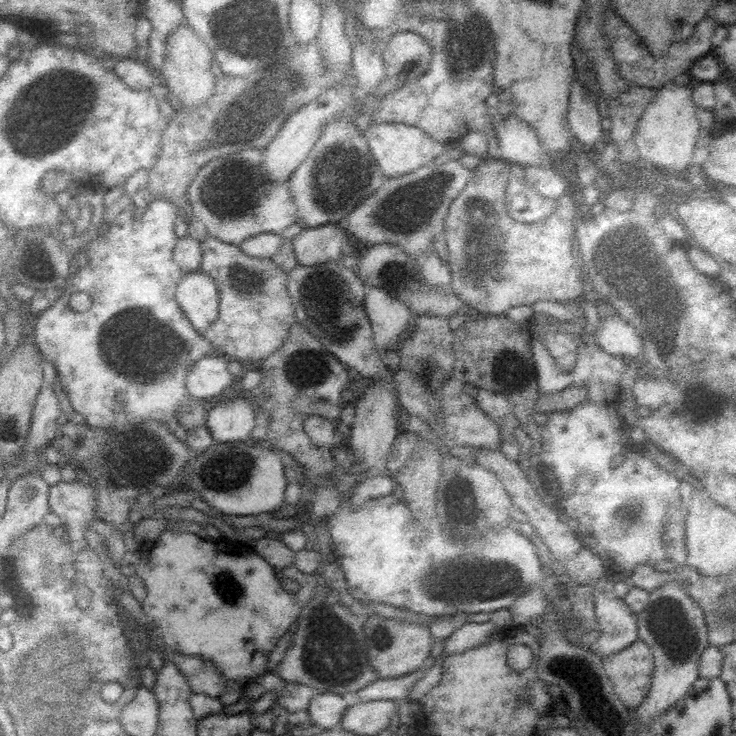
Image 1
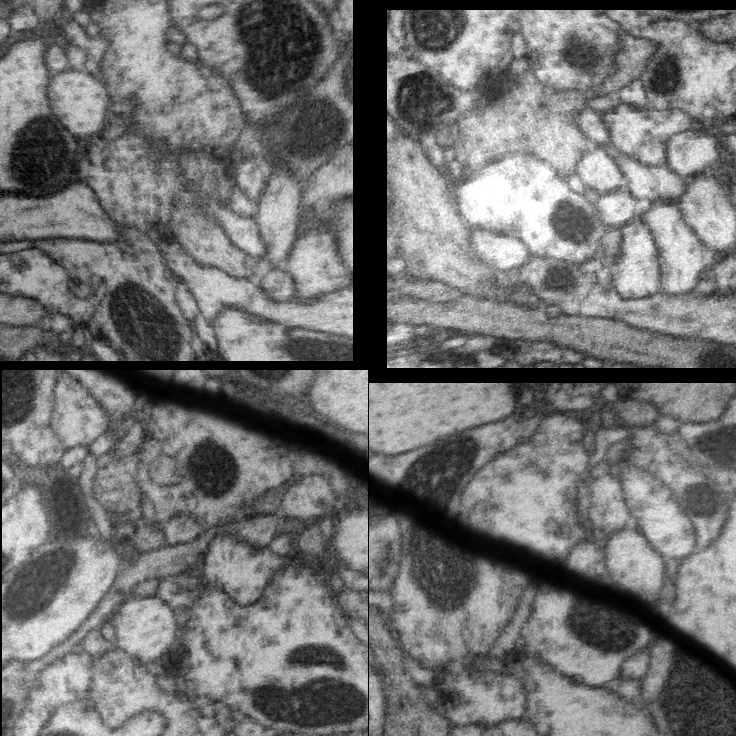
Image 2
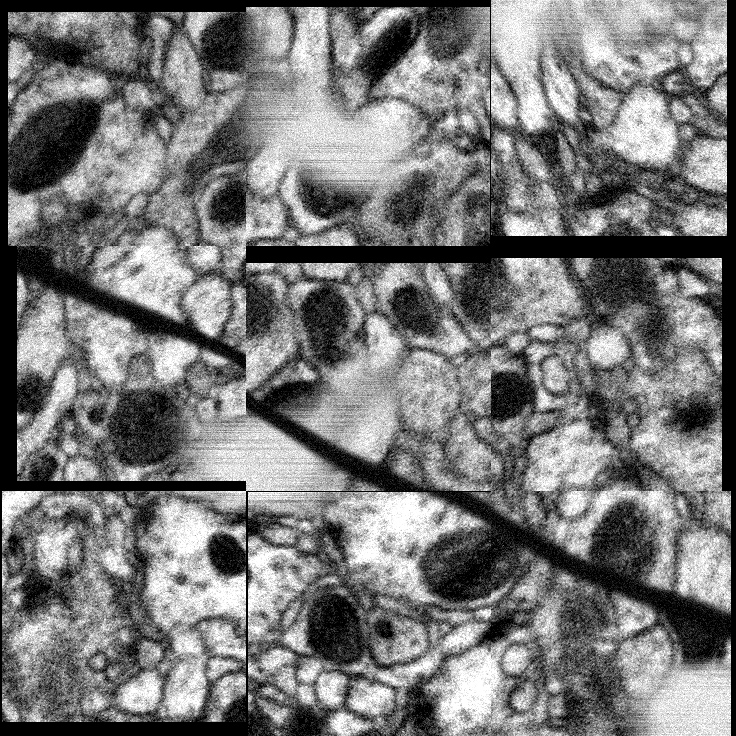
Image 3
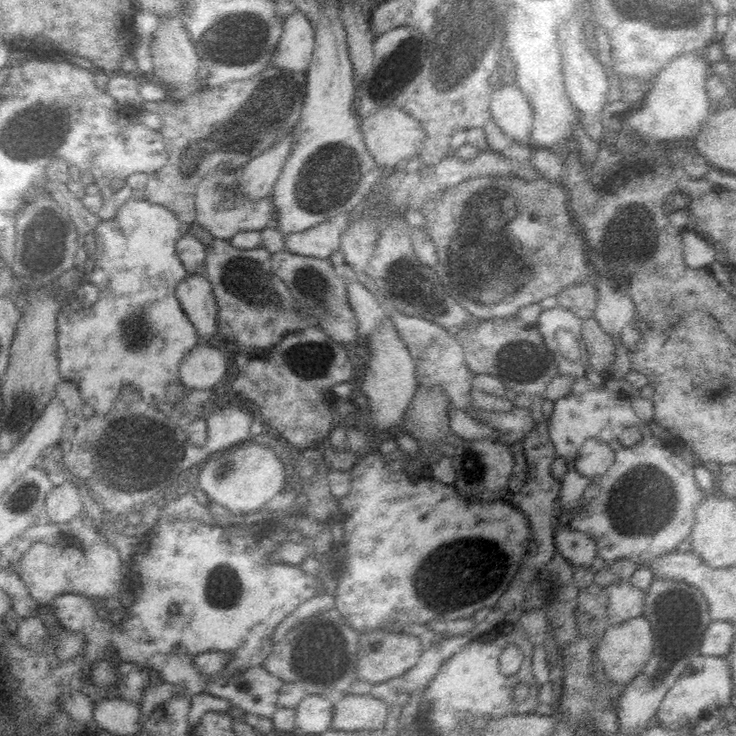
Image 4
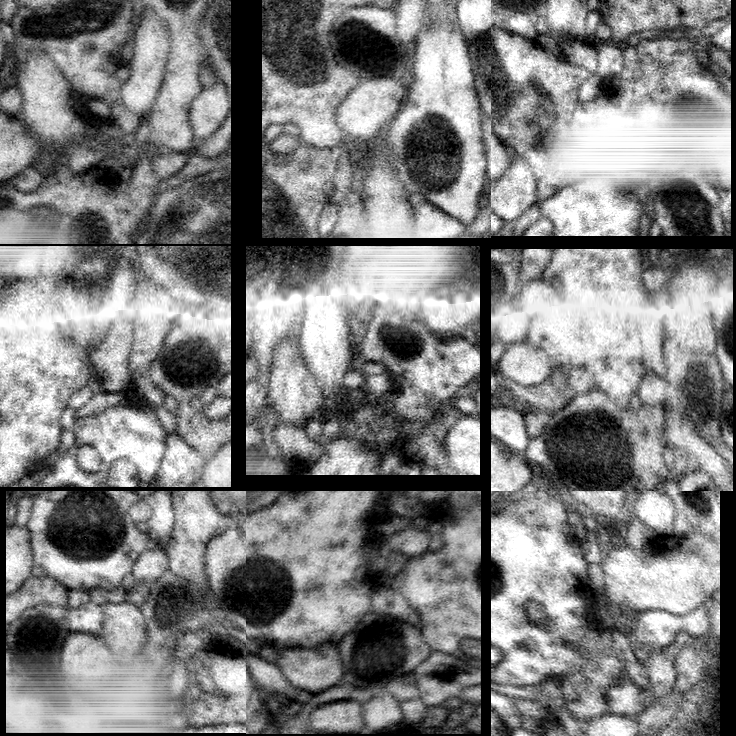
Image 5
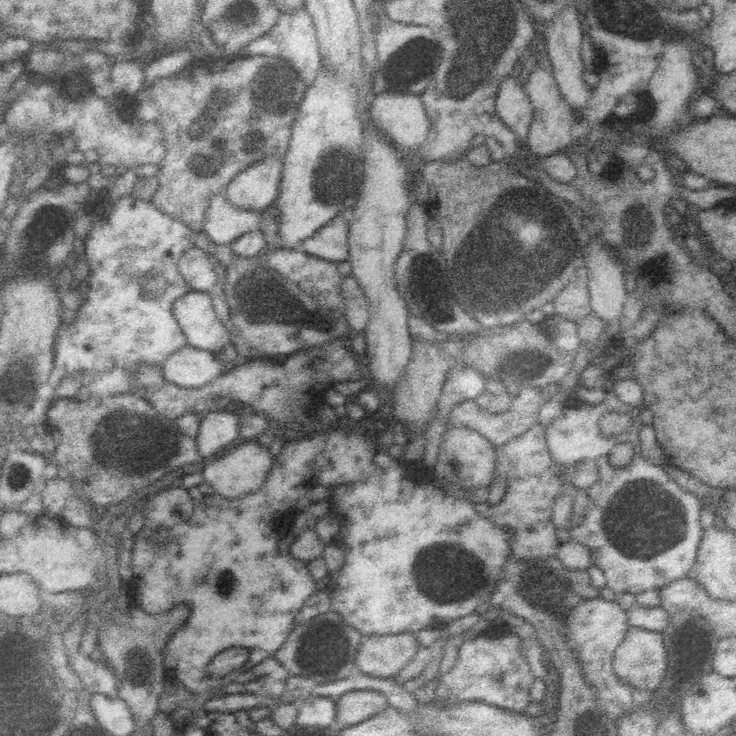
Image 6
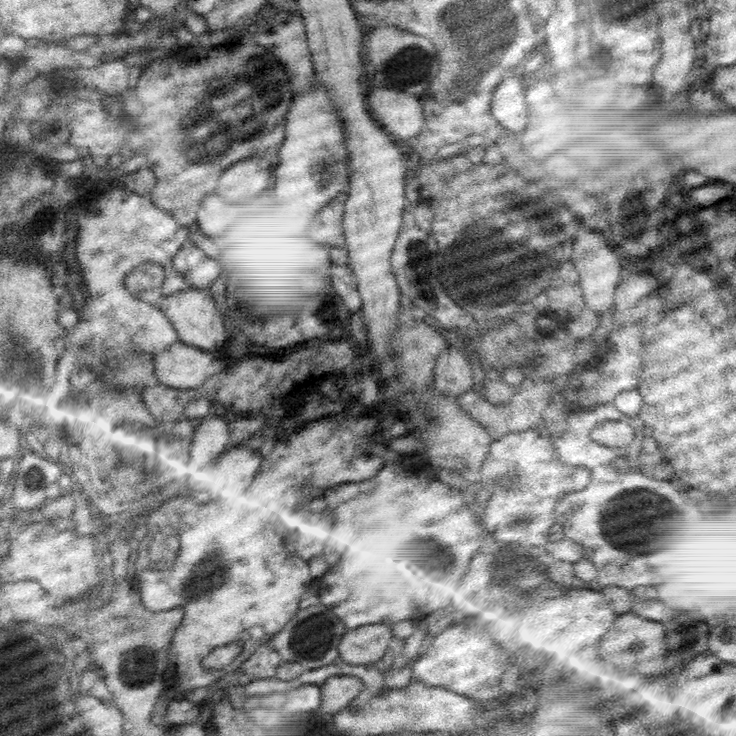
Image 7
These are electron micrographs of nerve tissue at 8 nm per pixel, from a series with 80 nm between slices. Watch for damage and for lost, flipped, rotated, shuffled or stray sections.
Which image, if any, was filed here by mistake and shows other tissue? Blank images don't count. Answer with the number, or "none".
2

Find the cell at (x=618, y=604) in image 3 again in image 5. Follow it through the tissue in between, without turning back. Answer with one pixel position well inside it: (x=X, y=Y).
(x=89, y=618)

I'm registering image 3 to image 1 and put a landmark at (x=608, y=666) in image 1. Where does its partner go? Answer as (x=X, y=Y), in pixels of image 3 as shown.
(x=620, y=659)

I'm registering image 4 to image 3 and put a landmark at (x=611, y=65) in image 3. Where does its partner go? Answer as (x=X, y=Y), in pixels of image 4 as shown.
(x=649, y=51)

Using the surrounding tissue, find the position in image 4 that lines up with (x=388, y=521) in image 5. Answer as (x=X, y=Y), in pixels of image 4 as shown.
(x=329, y=524)

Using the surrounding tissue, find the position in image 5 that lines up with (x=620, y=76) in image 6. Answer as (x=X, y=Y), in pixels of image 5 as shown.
(x=96, y=71)

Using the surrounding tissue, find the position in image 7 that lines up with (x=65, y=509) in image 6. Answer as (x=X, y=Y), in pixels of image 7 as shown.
(x=78, y=519)

